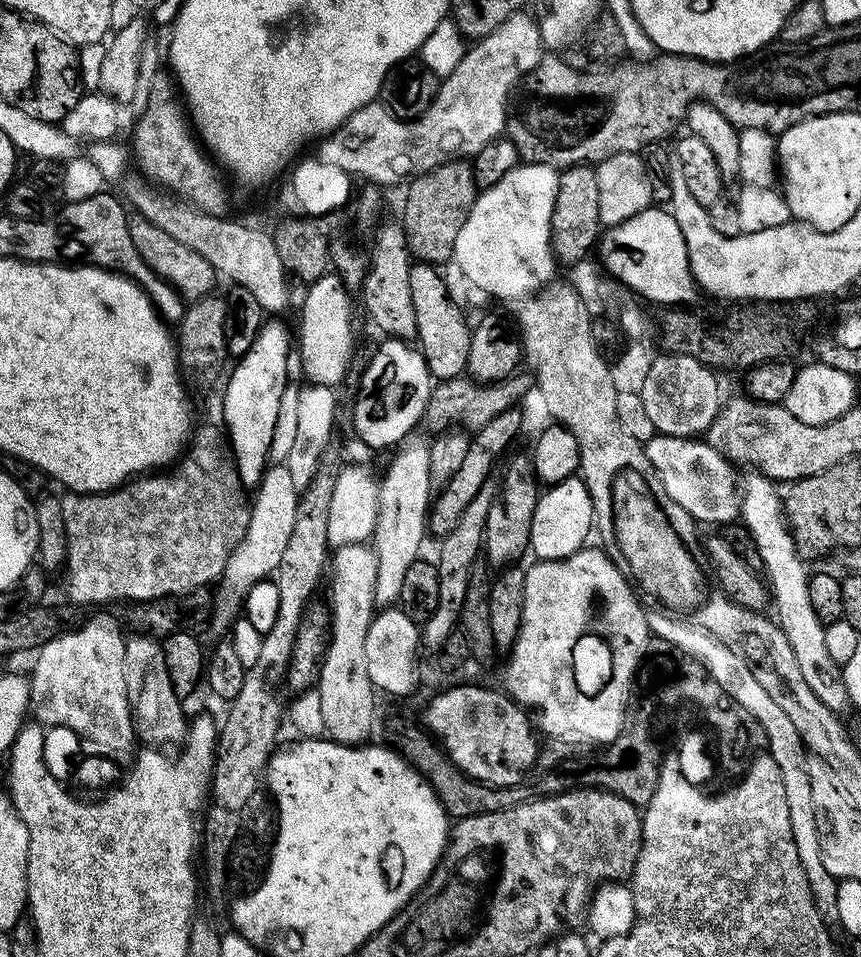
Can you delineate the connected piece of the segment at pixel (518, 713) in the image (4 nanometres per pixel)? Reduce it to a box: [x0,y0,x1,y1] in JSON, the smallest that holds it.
[422,684,538,788]

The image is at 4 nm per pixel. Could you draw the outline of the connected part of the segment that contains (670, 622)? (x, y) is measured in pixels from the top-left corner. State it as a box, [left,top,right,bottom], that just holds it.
[648,610,838,914]

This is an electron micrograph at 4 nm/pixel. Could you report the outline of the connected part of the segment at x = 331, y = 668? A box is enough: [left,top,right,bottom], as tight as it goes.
[318,543,378,746]

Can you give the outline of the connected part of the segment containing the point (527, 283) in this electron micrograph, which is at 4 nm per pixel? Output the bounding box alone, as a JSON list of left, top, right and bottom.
[454,163,560,302]

